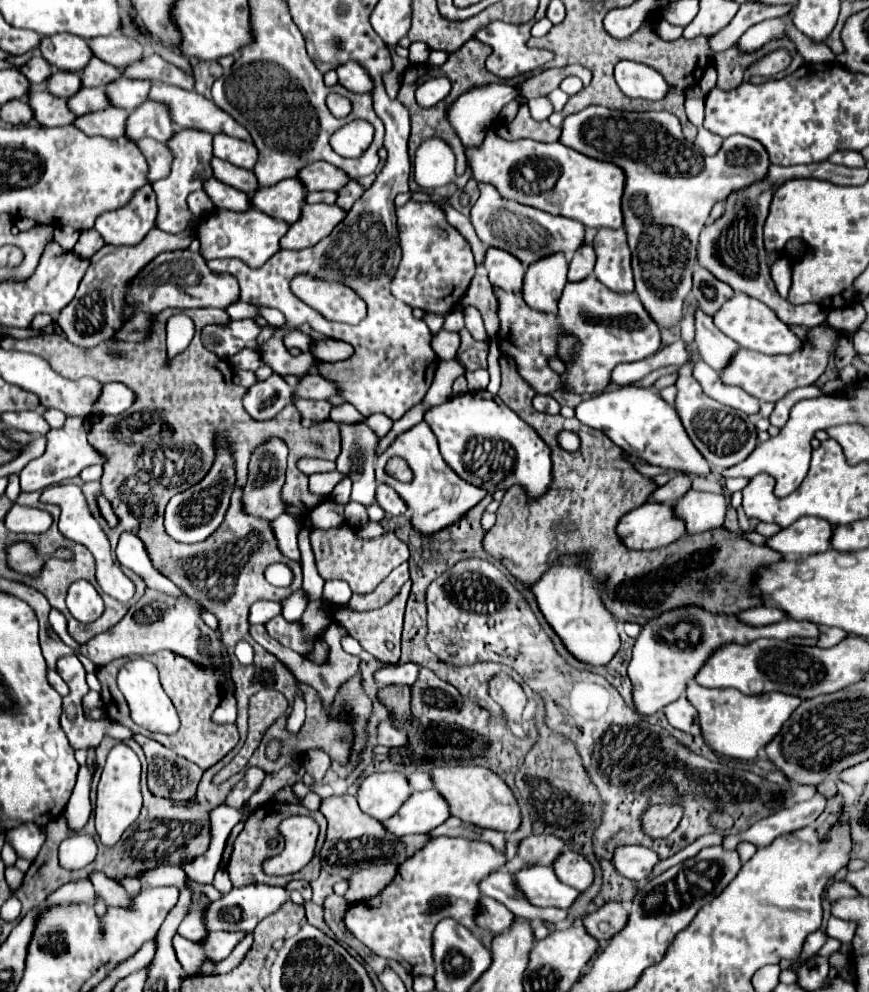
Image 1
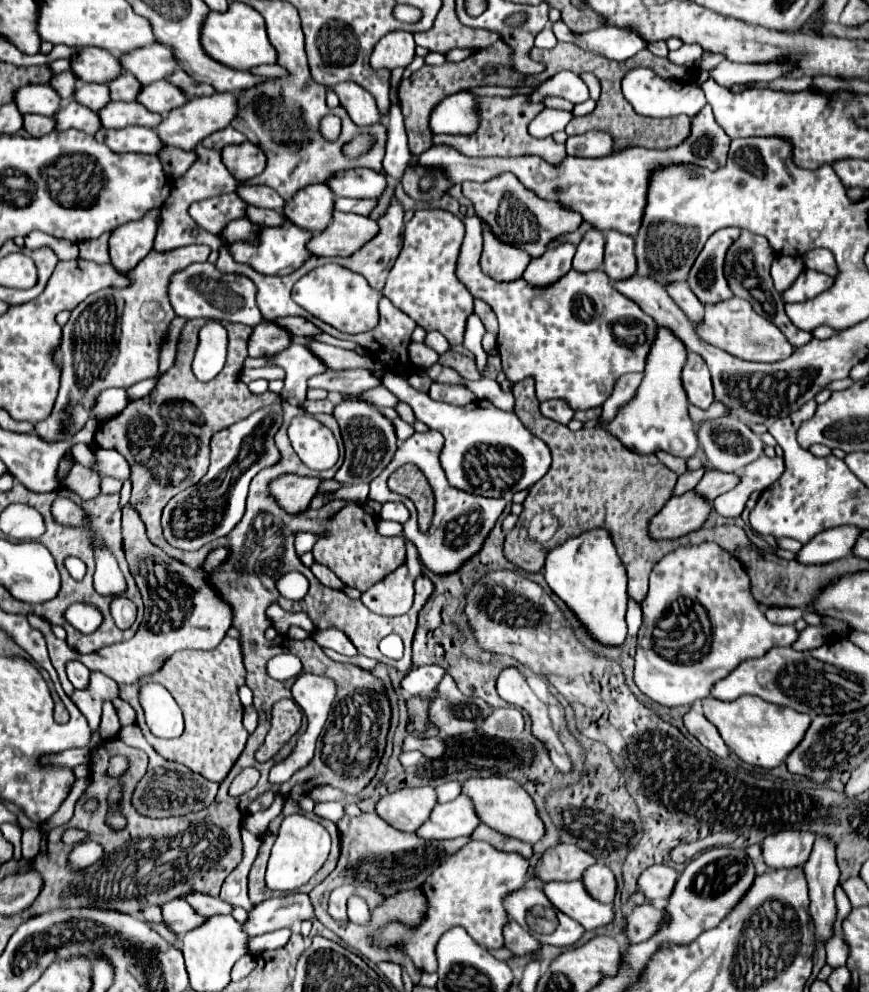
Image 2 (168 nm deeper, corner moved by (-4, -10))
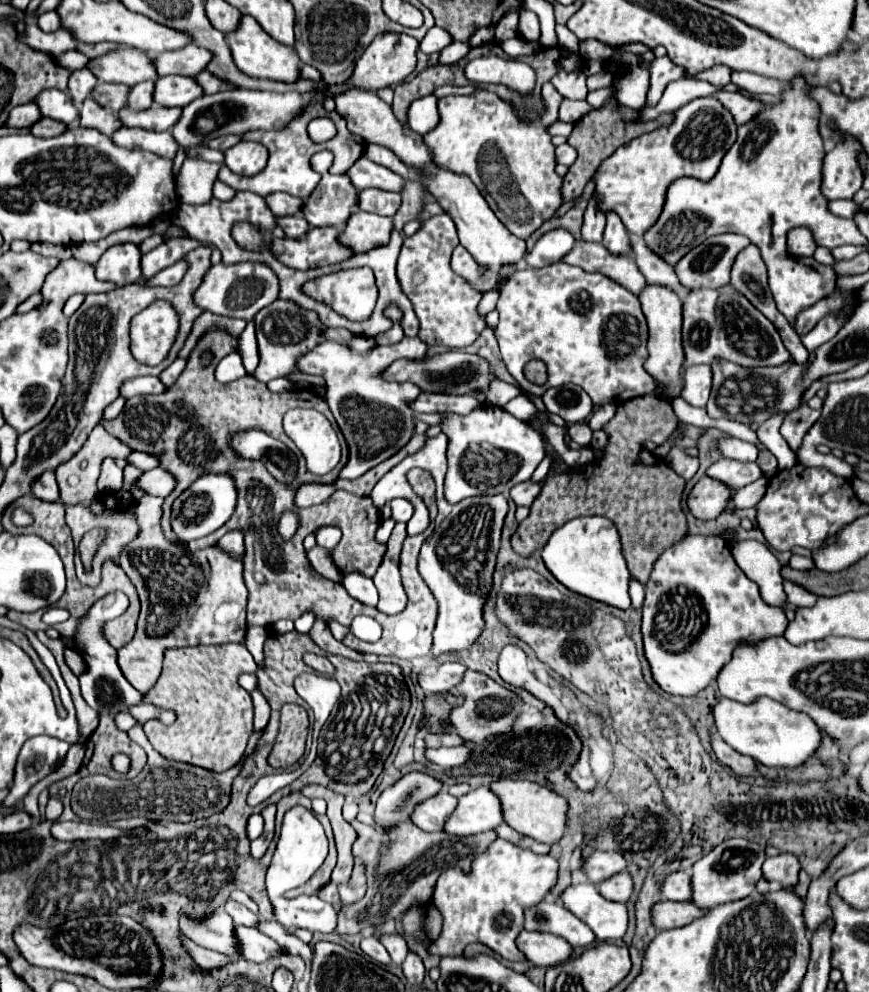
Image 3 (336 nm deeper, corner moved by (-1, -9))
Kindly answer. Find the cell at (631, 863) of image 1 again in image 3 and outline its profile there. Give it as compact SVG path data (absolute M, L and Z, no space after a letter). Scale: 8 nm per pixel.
M675 871L669 873L661 883L659 883L659 895L663 899L671 901L689 901L691 897L691 881L687 871Z

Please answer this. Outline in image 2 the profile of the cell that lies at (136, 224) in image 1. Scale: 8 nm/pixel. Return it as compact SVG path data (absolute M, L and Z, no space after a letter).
M150 210L142 220L128 222L112 232L110 258L120 274L130 272L152 250L158 214L160 210Z

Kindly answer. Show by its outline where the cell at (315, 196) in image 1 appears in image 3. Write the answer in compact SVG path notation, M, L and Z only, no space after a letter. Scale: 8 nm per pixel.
M365 189L357 195L357 209L361 211L371 211L377 215L387 215L391 217L397 207L401 205L401 195L399 193L387 193L379 189Z

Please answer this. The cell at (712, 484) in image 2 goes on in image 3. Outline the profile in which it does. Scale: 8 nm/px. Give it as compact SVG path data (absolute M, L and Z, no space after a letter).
M719 459L707 469L707 477L725 483L733 491L739 491L741 487L757 481L761 475L763 473L757 463L741 463L731 459Z

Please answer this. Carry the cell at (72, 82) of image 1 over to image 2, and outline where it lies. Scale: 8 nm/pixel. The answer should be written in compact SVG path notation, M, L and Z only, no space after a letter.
M80 82L76 86L74 100L82 102L90 110L100 112L110 102L110 88L108 88L108 84L88 84L88 82Z

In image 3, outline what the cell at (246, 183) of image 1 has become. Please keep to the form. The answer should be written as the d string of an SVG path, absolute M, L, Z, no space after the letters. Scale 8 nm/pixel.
M269 193L265 197L265 203L267 207L277 215L277 217L283 217L283 215L295 215L301 211L301 205L303 201L287 195L287 193Z

